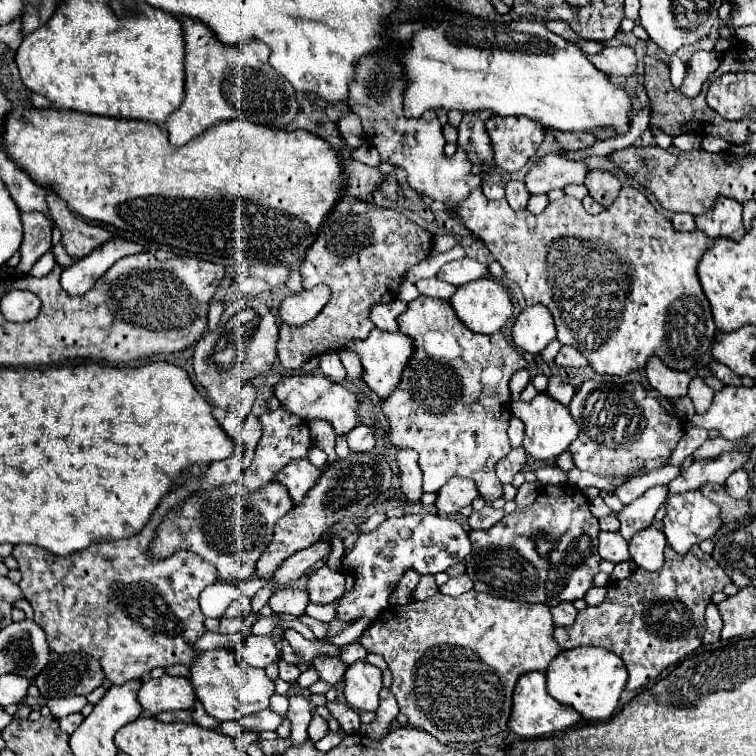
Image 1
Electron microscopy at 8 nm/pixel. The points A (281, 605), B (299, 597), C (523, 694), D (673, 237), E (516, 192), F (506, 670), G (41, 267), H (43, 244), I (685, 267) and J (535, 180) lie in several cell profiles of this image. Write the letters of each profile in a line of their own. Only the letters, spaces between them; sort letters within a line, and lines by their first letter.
A B
C
D I
E
F
G
H
J

